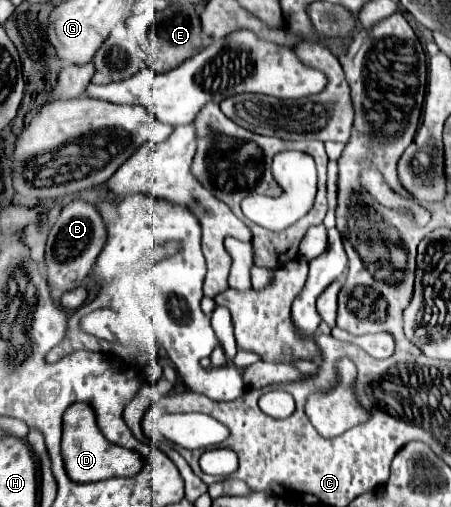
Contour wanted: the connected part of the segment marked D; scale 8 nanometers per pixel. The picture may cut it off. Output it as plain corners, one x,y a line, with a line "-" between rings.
74,403
64,413
64,435
62,435
62,457
70,479
80,483
94,483
112,477
134,477
142,471
144,459
130,449
108,443
96,427
94,411
86,403

